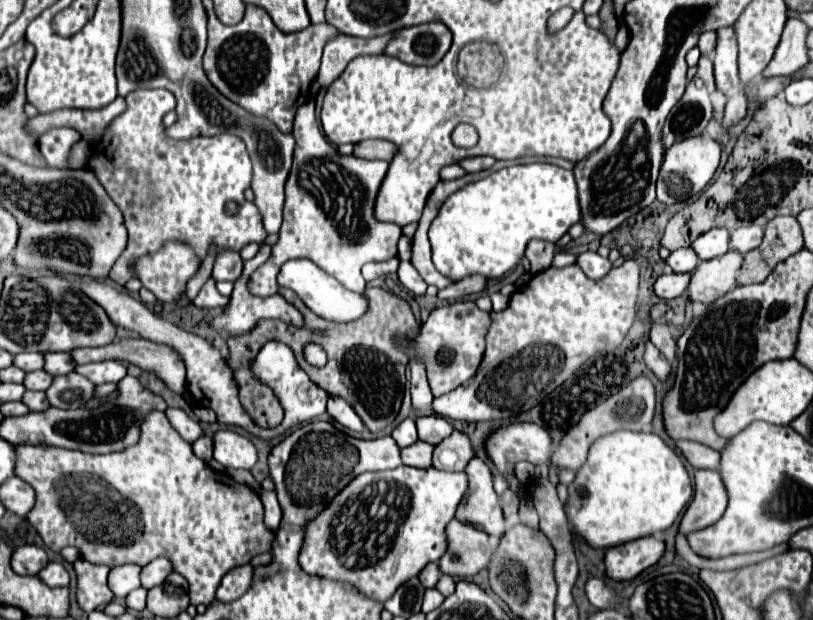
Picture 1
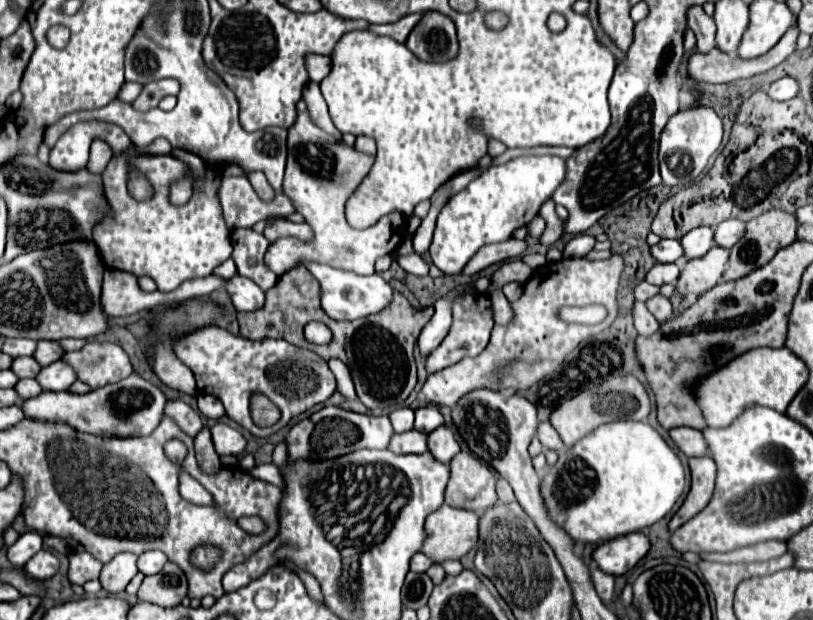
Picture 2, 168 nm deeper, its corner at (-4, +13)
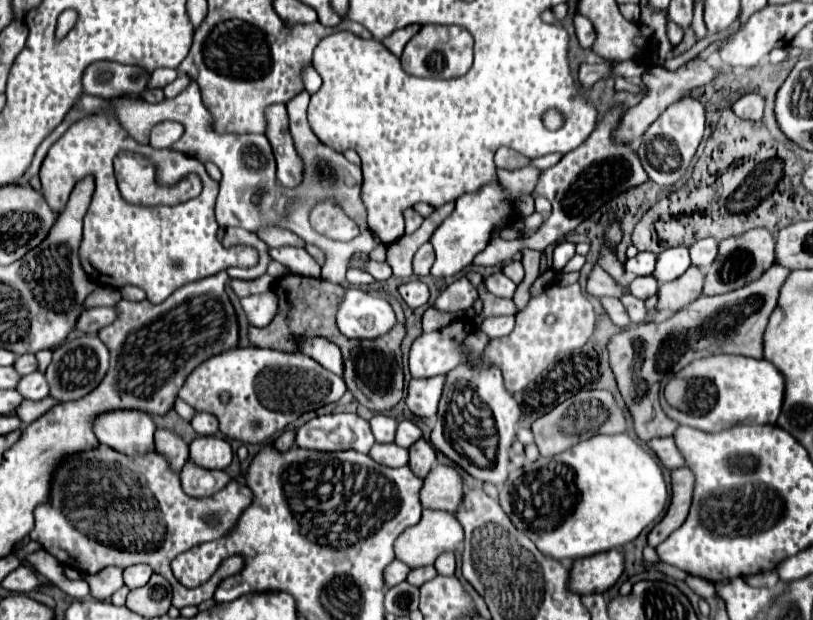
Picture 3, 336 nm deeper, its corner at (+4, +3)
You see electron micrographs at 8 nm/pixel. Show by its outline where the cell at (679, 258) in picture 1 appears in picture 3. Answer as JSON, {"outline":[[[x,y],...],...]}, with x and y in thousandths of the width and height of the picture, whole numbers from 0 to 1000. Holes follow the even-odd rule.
{"outline":[[[785,408],[782,415],[777,415],[768,424],[768,434],[770,434],[770,440],[787,447],[787,444],[802,444],[804,427],[807,427],[804,408]]]}

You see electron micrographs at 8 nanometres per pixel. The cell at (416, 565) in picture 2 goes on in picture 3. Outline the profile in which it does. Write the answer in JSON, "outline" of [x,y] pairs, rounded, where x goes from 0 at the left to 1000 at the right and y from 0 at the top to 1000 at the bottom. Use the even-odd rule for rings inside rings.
{"outline":[[[482,905],[482,908],[472,918],[472,944],[475,944],[475,947],[485,947],[487,940],[494,940],[494,937],[499,934],[502,921],[504,921],[502,911],[497,911],[497,908],[492,908],[492,905]]]}

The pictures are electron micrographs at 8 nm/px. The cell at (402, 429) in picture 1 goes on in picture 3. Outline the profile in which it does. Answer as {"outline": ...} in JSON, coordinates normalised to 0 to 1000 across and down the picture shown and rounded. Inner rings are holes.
{"outline":[[[460,669],[455,676],[455,692],[458,692],[462,715],[482,715],[487,685],[490,685],[487,676],[482,676],[477,669]]]}

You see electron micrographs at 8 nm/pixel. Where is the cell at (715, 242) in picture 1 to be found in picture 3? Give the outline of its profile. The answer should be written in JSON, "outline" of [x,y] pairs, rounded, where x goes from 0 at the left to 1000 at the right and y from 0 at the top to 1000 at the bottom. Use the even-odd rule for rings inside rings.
{"outline":[[[827,398],[809,411],[807,434],[802,444],[809,456],[819,456],[836,447],[846,431],[849,431],[846,398]]]}

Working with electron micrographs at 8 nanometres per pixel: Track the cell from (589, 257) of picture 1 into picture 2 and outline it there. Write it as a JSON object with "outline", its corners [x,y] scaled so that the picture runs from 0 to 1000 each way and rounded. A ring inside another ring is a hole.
{"outline":[[[708,379],[696,398],[694,398],[694,415],[718,415],[723,411],[733,395],[733,385],[726,379]]]}

